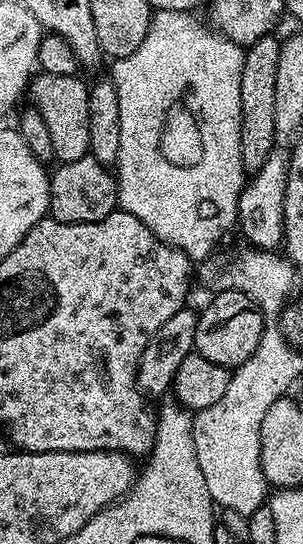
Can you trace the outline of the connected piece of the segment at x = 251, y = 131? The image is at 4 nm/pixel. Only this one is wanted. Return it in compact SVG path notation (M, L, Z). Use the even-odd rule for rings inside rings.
M275 34L263 35L258 41L247 44L242 65L242 161L244 170L255 173L262 169L266 157L277 146L274 113L274 85L278 85L278 63L281 40Z

